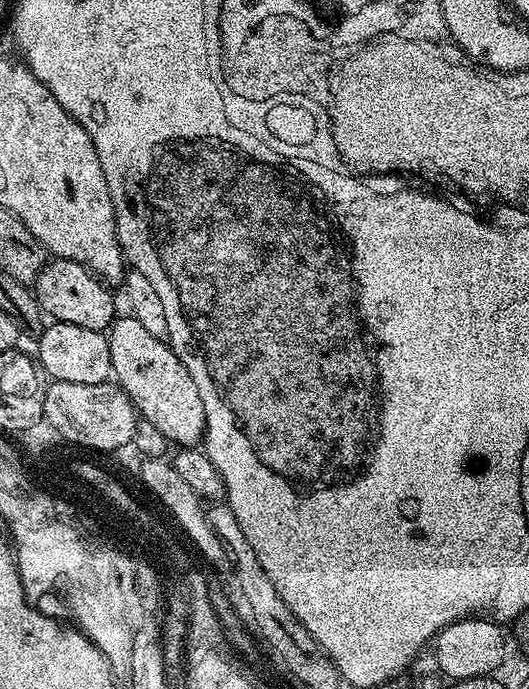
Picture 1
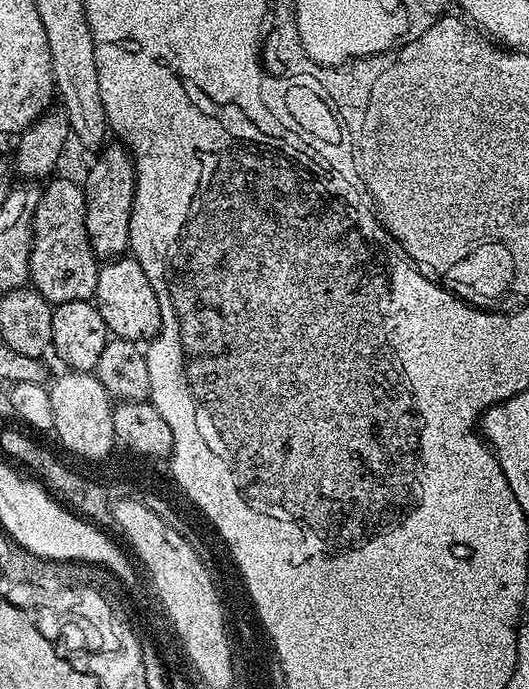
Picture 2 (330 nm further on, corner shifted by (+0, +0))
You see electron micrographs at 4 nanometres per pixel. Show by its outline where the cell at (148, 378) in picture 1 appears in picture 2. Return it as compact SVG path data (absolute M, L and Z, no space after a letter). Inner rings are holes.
M131 255L113 258L101 267L94 303L113 337L140 342L143 336L155 338L160 335L162 310L154 286L150 286L150 278L146 278L142 266Z

